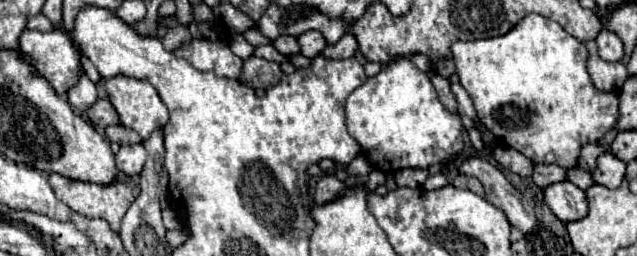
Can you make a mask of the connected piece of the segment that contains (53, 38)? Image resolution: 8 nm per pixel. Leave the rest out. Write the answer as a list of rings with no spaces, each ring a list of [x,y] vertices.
[[[54,29],[50,33],[42,33],[42,31],[24,31],[20,35],[20,51],[24,55],[24,59],[28,63],[32,63],[36,67],[36,71],[40,75],[44,75],[50,85],[54,87],[54,91],[58,95],[66,95],[66,91],[78,83],[78,79],[82,77],[84,69],[82,69],[82,61],[80,61],[80,53],[76,51],[76,47],[70,43],[68,35],[60,29]]]

